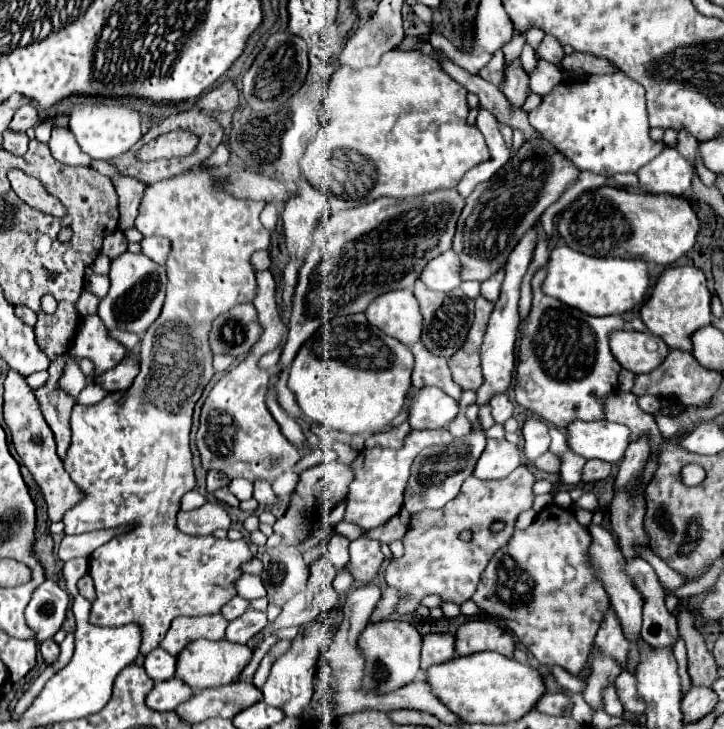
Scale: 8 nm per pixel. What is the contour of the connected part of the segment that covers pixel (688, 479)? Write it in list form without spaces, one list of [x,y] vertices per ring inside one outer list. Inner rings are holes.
[[[686,465],[682,470],[682,480],[687,486],[696,486],[704,480],[706,472],[698,465]]]

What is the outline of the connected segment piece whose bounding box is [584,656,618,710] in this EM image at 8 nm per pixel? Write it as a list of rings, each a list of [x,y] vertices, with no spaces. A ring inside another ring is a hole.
[[[598,656],[594,658],[594,674],[588,680],[588,688],[584,692],[584,700],[592,706],[592,710],[604,710],[600,692],[606,684],[612,684],[614,678],[618,676],[616,672],[616,660],[610,656]]]

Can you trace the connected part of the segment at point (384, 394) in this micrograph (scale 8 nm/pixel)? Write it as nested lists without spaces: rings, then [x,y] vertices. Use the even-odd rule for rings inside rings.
[[[364,314],[338,316],[320,326],[308,342],[302,344],[296,358],[290,364],[288,388],[294,392],[296,402],[306,418],[322,424],[328,430],[346,434],[376,434],[384,432],[390,422],[400,414],[406,394],[410,390],[410,374],[414,368],[414,356],[408,346],[396,338],[386,336],[376,326],[368,324]]]

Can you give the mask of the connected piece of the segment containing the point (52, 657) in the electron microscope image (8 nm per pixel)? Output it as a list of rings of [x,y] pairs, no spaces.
[[[50,638],[50,640],[42,642],[42,646],[40,646],[40,654],[42,654],[42,658],[44,658],[44,662],[46,662],[46,664],[52,664],[52,662],[56,662],[56,660],[58,660],[60,648],[58,648],[58,644]]]

